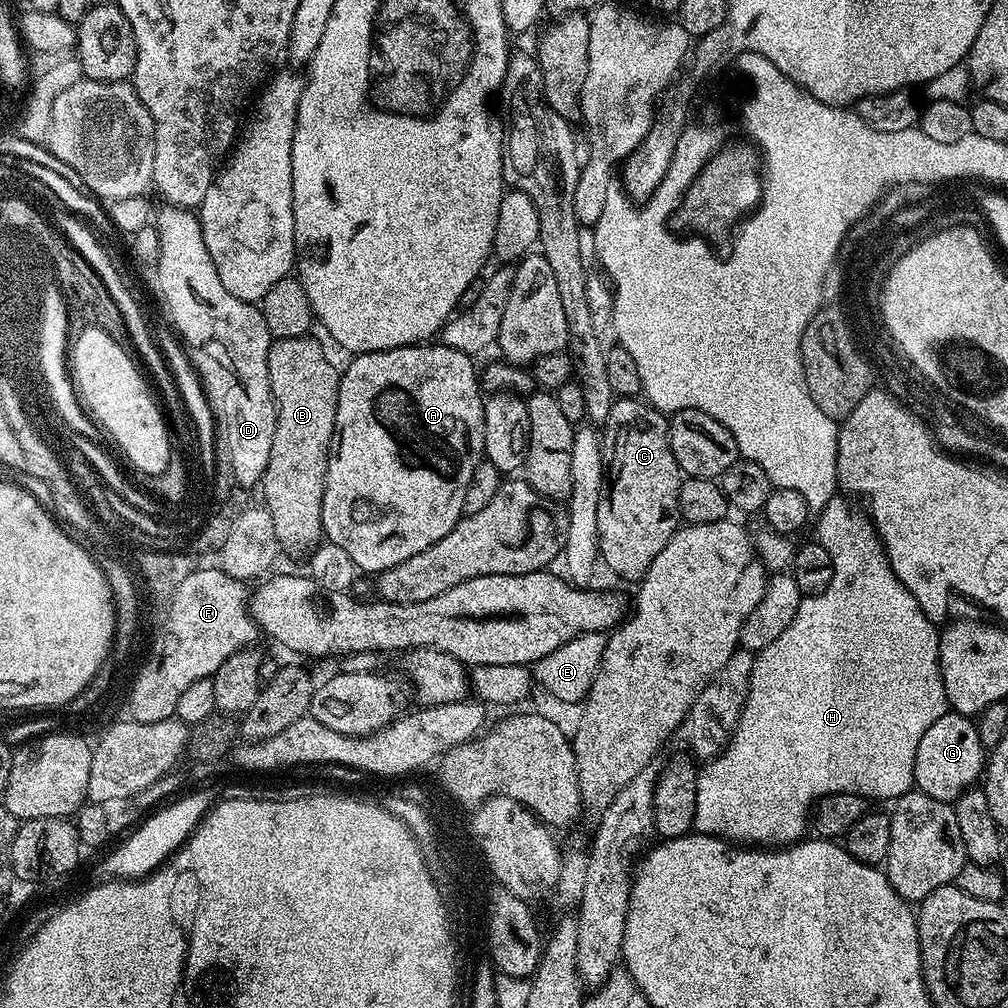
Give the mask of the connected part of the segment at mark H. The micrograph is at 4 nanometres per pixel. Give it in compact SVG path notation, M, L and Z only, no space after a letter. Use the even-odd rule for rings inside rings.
M833 498L829 504L824 507L815 517L816 520L816 536L815 539L822 545L826 546L826 550L830 550L830 558L832 559L832 577L830 578L830 586L826 586L826 590L822 590L817 596L804 596L798 606L798 614L794 614L794 622L790 622L790 626L786 626L786 631L778 634L778 638L774 638L774 642L770 642L770 646L766 646L761 652L755 653L756 661L754 662L754 670L750 678L750 686L748 687L748 697L744 703L744 714L740 718L739 724L736 725L725 749L718 756L713 756L699 769L696 781L698 782L698 806L694 806L694 828L695 831L704 832L708 836L720 836L724 840L739 842L744 846L787 846L796 843L797 840L805 839L807 828L810 828L810 813L813 811L816 801L821 800L823 796L833 796L836 792L854 792L857 794L869 794L868 792L893 792L893 797L899 798L905 796L910 791L913 791L916 779L914 778L914 754L918 754L918 742L922 742L922 734L926 734L926 730L930 730L930 726L934 726L934 722L938 722L938 718L942 718L944 712L949 711L948 699L946 698L946 690L942 682L942 674L940 673L940 632L937 625L930 619L926 618L926 614L918 606L918 602L914 602L914 594L910 594L910 590L906 590L906 586L902 586L902 582L898 582L898 578L894 574L894 570L890 566L888 556L884 553L884 546L880 543L880 538L876 534L876 527L872 525L871 519L863 511L855 512L850 505L847 504L847 499Z

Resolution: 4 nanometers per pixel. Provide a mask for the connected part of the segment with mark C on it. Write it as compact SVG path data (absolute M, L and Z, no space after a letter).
M616 398L612 401L612 409L610 414L602 422L602 440L606 448L606 480L603 496L598 502L598 542L599 559L613 572L616 576L621 576L624 580L633 580L639 582L643 580L646 570L650 566L650 562L654 562L654 558L658 558L658 553L662 551L662 546L666 546L666 542L670 542L672 535L676 533L677 528L681 527L682 517L680 514L680 486L682 483L682 473L678 462L674 458L674 454L670 450L670 442L668 441L668 421L669 417L661 412L659 408L652 407L651 404L640 398Z

